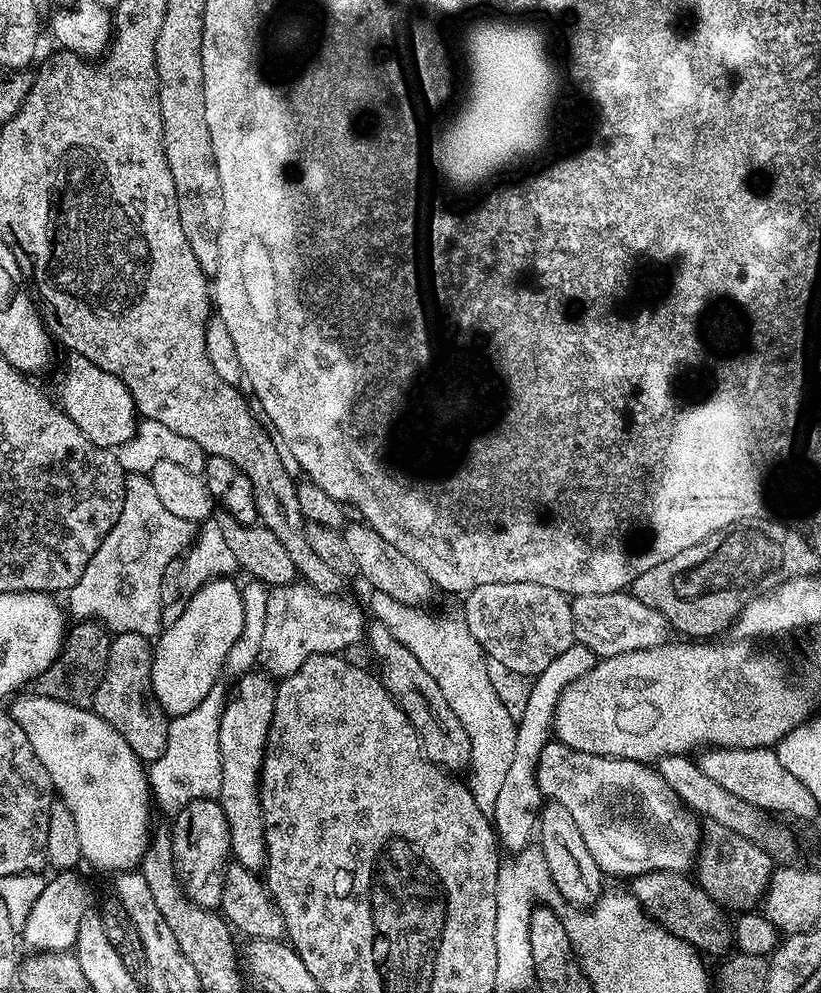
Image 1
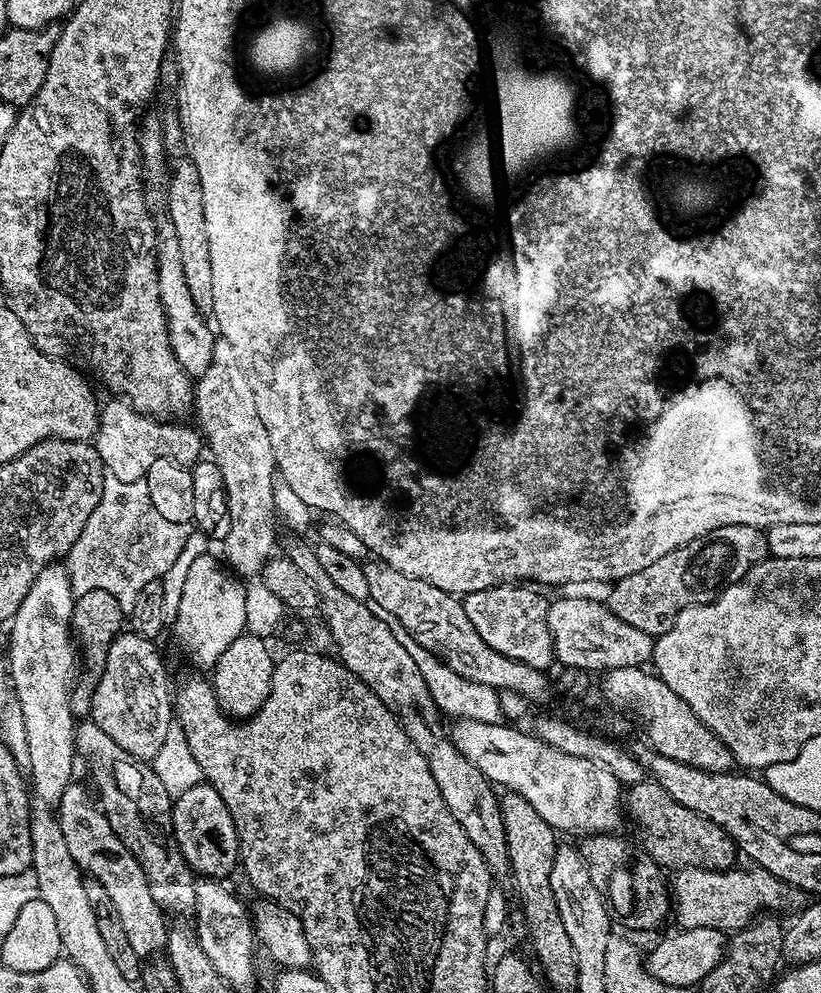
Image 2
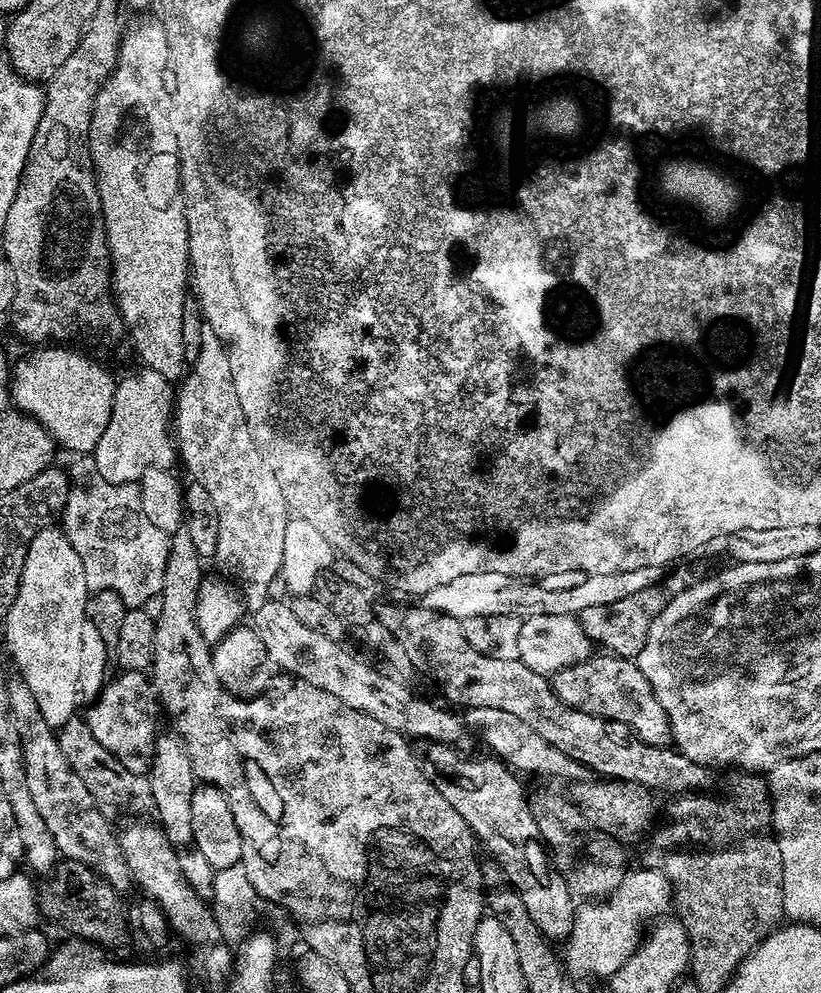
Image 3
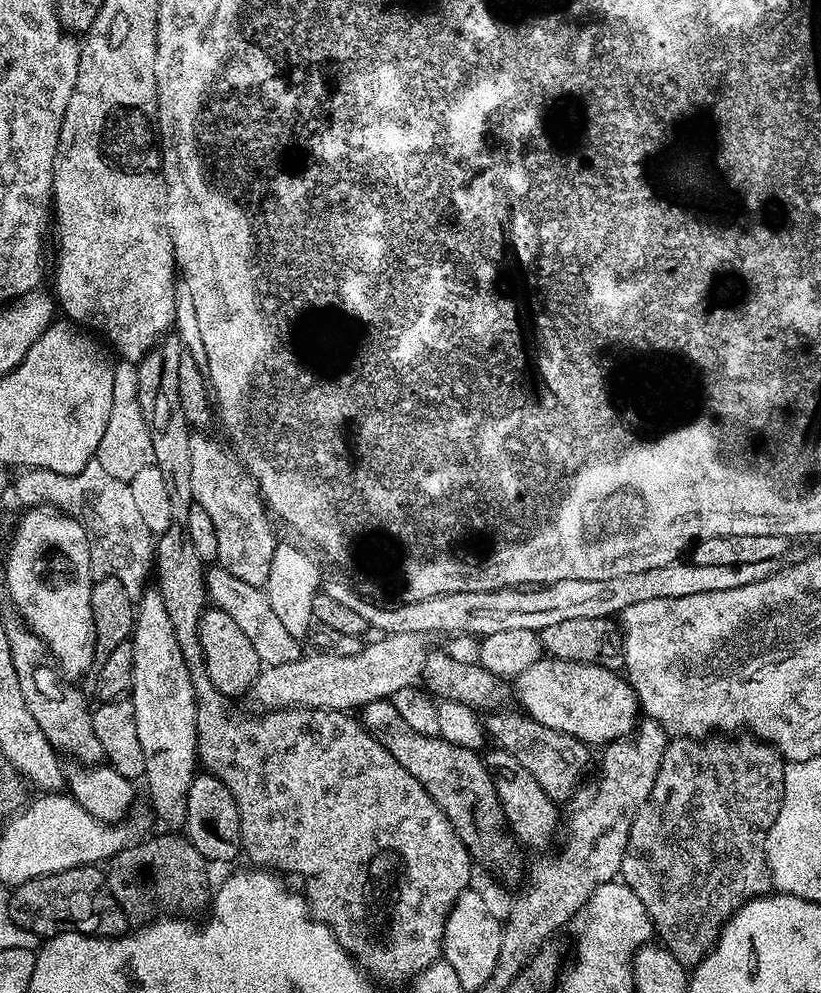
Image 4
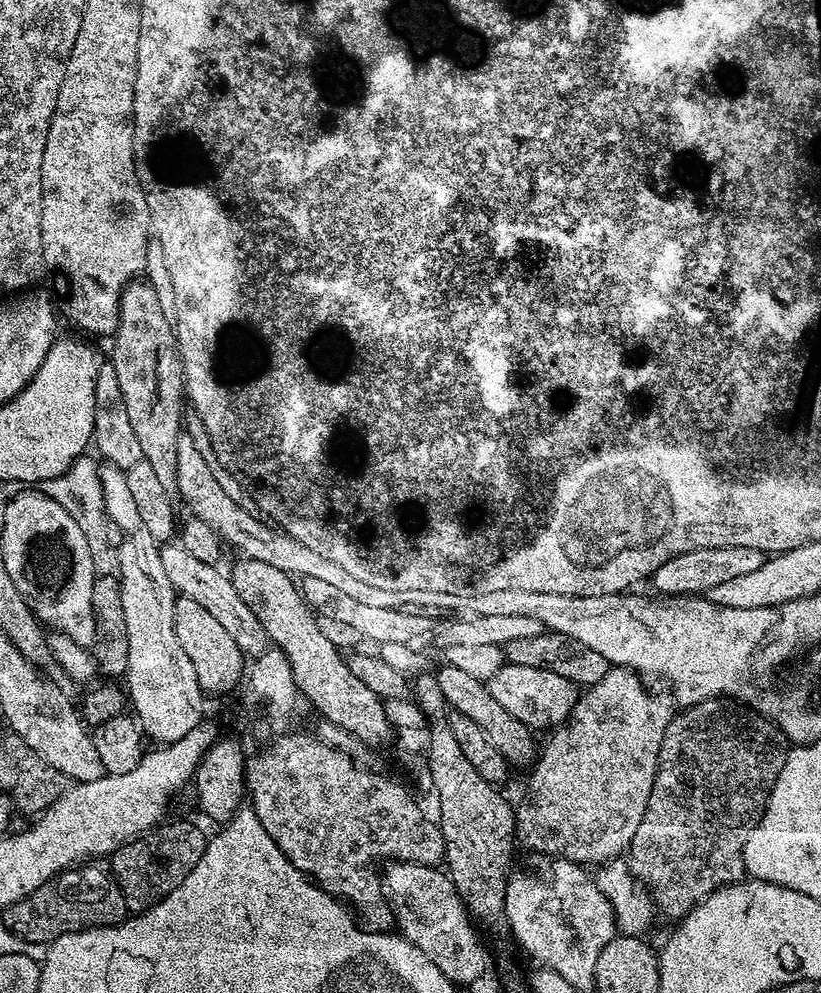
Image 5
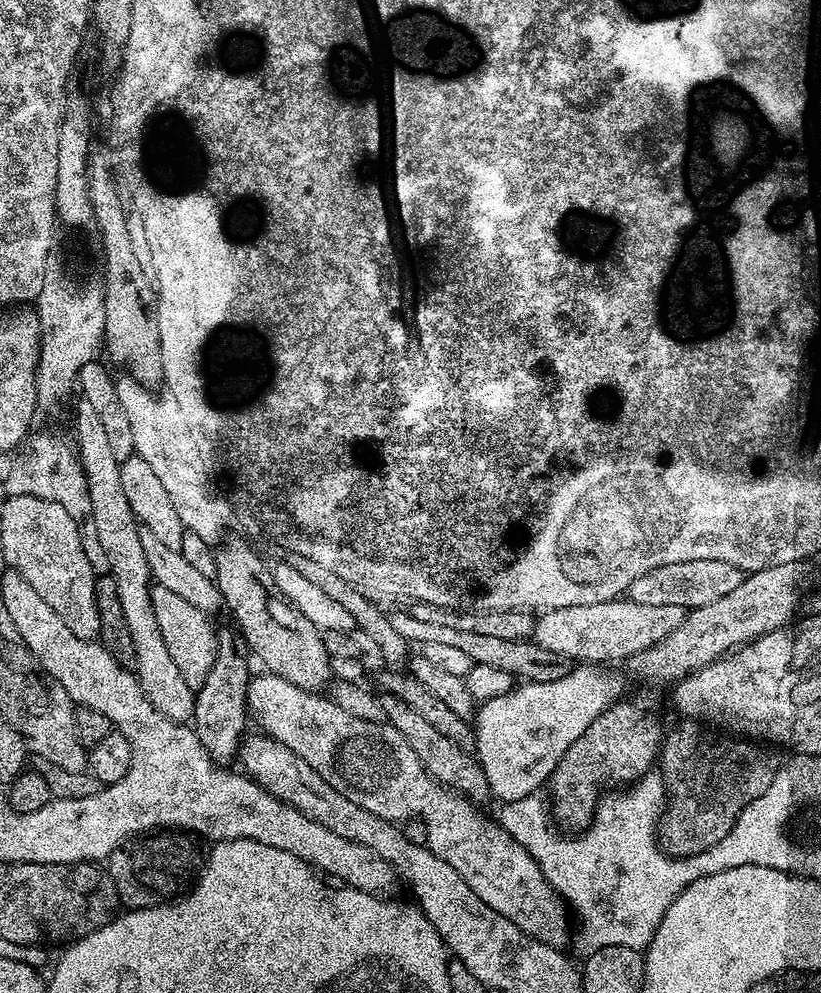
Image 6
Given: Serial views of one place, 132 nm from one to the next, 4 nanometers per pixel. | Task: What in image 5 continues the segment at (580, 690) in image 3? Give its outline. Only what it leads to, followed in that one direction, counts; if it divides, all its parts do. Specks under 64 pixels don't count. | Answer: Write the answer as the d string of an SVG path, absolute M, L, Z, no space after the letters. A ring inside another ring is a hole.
M506 662L498 670L498 674L491 676L486 683L491 697L501 704L502 710L506 710L506 714L514 714L514 718L518 718L518 722L528 725L532 730L536 730L536 728L552 730L565 723L571 717L572 708L575 707L578 699L577 685L562 678L562 674L554 674L552 670L542 670L538 666L518 666Z

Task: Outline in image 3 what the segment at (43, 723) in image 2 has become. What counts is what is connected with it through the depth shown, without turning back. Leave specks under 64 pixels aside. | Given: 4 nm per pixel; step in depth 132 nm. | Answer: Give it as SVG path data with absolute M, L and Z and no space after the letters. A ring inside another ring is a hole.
M56 526L41 528L28 547L18 594L2 622L2 628L8 652L20 671L17 672L19 679L30 686L30 694L34 694L34 702L38 702L42 718L46 718L53 730L59 730L63 724L74 719L79 708L87 709L106 683L104 671L108 668L108 660L110 664L110 652L105 648L94 622L90 622L88 617L89 595L82 558L78 558L78 550L74 550L67 534Z

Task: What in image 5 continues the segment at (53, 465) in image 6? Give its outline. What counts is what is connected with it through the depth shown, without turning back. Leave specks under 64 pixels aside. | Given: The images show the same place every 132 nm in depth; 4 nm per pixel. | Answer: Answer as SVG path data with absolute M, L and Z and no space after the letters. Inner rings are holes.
M91 455L79 456L73 464L58 478L44 481L42 490L58 506L62 506L78 522L82 534L86 534L86 546L90 546L90 558L94 558L94 566L101 576L111 576L120 566L120 549L114 539L112 520L106 514L106 502L102 494L100 481L100 464L91 460Z

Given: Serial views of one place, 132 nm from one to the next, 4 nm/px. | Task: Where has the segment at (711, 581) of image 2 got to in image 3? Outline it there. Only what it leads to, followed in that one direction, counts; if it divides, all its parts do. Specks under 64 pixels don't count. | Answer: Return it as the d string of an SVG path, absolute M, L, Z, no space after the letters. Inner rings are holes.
M676 566L672 572L663 577L661 583L650 586L646 590L638 590L634 594L627 595L626 598L618 598L618 602L610 602L604 606L586 606L578 614L578 619L582 630L592 639L593 645L602 647L611 655L623 656L625 658L635 658L640 655L642 646L646 642L646 634L650 630L650 622L658 618L660 611L668 604L672 597L677 596L683 588L689 588L695 584L698 576L688 568Z

